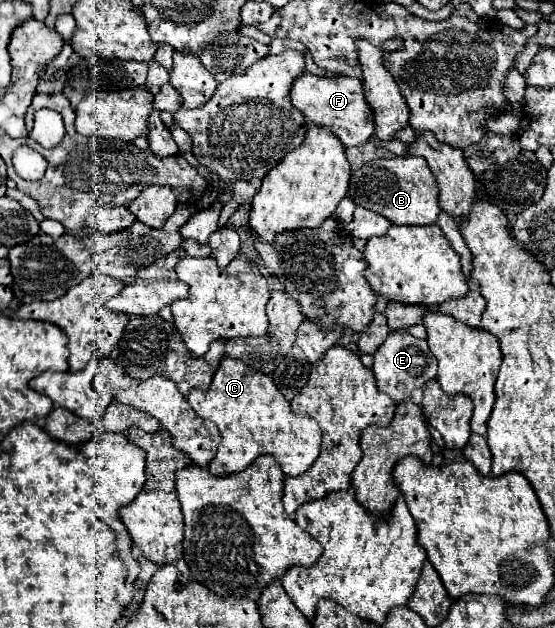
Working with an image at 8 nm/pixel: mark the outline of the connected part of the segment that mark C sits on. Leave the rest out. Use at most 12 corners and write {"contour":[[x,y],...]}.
{"contour":[[223,358],[187,402],[219,428],[215,476],[271,454],[287,476],[321,434],[273,378]]}

